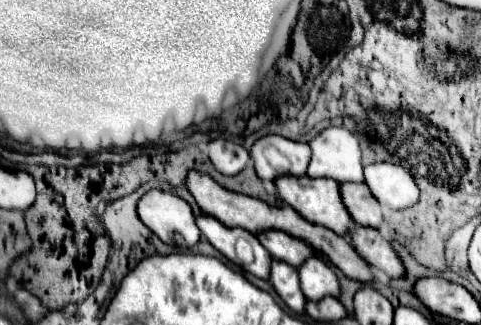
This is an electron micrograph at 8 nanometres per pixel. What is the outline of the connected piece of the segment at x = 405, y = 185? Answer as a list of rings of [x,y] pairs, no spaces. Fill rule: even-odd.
[[[373,163],[365,167],[365,183],[381,205],[407,209],[419,203],[421,191],[409,171],[395,163]]]

